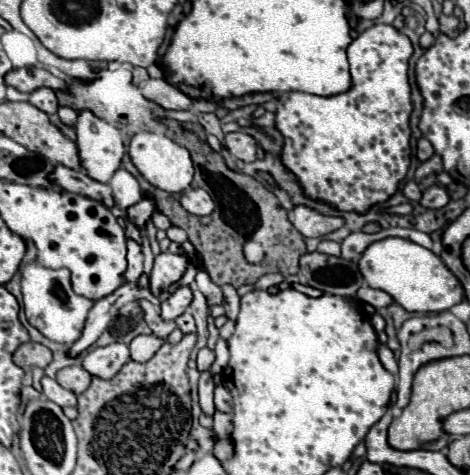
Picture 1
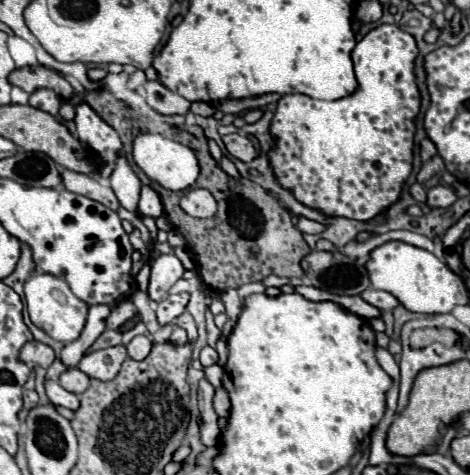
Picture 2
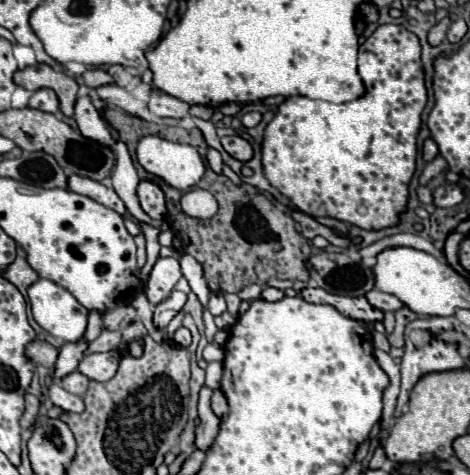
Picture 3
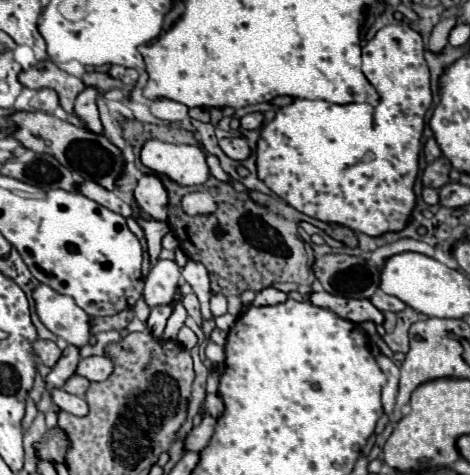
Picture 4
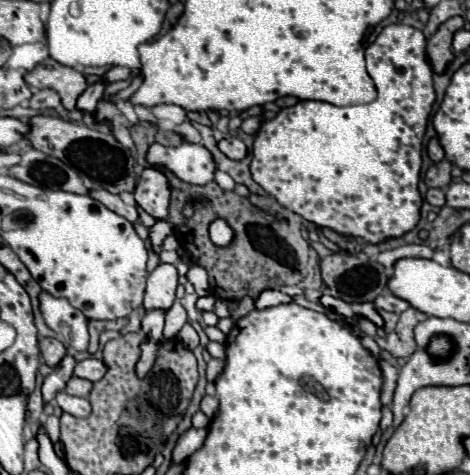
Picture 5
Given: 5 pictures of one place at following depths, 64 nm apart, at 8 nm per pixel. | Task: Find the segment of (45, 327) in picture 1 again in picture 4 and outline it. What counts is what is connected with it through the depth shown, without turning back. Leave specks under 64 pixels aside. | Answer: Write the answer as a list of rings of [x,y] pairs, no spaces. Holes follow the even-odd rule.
[[[38,284],[32,292],[32,298],[36,302],[36,314],[40,322],[52,334],[78,348],[88,344],[90,318],[70,296],[60,294],[46,284]]]

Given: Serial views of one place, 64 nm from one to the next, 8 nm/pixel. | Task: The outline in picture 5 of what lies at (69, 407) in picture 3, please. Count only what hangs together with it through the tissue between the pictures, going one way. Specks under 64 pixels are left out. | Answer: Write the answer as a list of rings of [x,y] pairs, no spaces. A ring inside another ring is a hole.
[[[58,392],[54,400],[56,400],[56,404],[58,404],[64,412],[68,412],[68,414],[72,414],[72,416],[86,418],[86,416],[90,416],[90,412],[92,412],[90,402],[88,402],[86,398],[78,398],[78,396],[70,396],[70,394],[66,394],[66,392]]]

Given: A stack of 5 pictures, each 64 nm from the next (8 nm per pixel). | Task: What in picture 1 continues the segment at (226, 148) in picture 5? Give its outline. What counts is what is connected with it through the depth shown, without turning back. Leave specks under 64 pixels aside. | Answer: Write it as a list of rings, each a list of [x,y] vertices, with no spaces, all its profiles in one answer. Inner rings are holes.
[[[230,132],[224,136],[226,148],[240,160],[252,162],[256,160],[256,140],[246,132]]]

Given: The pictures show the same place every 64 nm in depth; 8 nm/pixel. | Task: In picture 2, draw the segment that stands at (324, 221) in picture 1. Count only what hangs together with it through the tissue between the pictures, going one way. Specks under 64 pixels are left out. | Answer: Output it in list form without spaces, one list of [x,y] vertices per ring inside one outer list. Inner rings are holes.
[[[298,216],[298,230],[304,232],[304,234],[320,234],[326,230],[326,226],[322,222],[316,222],[316,220],[308,220],[304,216]]]

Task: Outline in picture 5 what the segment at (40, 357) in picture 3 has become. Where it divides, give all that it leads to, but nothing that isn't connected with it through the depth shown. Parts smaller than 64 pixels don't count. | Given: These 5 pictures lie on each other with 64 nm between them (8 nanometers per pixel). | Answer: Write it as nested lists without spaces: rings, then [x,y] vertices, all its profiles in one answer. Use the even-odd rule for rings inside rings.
[[[40,338],[38,340],[38,348],[42,352],[42,360],[48,364],[48,366],[56,366],[60,364],[60,360],[64,358],[66,354],[66,348],[62,342],[58,342],[56,338]]]

